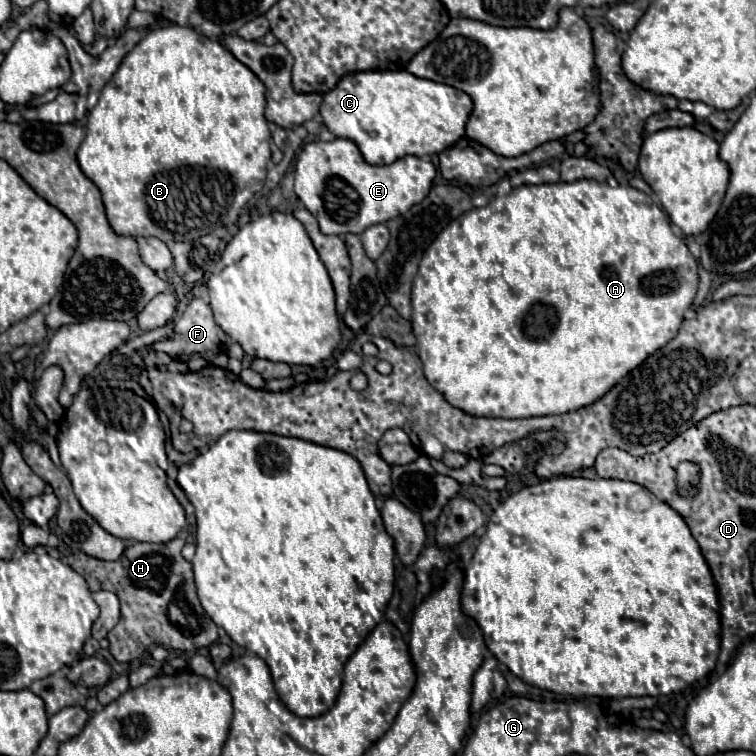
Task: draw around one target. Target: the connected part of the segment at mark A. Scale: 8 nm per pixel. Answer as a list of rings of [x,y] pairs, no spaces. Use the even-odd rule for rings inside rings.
[[[580,179],[574,183],[552,183],[552,185],[522,185],[512,189],[508,195],[504,197],[496,197],[494,201],[490,201],[486,207],[480,209],[472,209],[468,213],[464,213],[460,219],[454,219],[436,239],[434,243],[426,249],[424,259],[420,261],[420,269],[414,277],[414,285],[412,285],[412,331],[416,335],[415,352],[422,359],[422,367],[424,367],[424,375],[430,381],[432,387],[436,387],[450,405],[470,413],[470,415],[478,415],[478,417],[506,417],[506,419],[518,419],[518,417],[540,417],[540,415],[560,415],[560,413],[568,413],[574,409],[580,409],[582,405],[592,405],[594,401],[598,401],[598,397],[604,397],[626,373],[630,373],[632,369],[636,369],[646,357],[650,357],[650,353],[656,353],[662,345],[666,345],[670,339],[676,337],[678,329],[684,320],[684,311],[692,305],[694,295],[698,289],[698,263],[692,257],[692,253],[688,251],[688,247],[682,243],[682,239],[672,231],[668,219],[664,217],[664,213],[652,203],[652,199],[634,189],[634,187],[610,187],[608,183],[598,183],[598,181],[588,181],[588,179]]]

